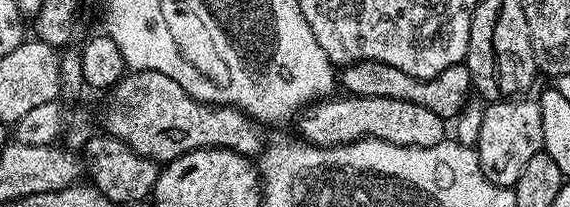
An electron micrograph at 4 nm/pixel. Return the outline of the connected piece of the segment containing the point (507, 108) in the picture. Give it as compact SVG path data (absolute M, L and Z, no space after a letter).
M516 97L491 101L483 108L480 136L474 148L479 154L481 173L493 185L504 189L514 188L517 177L521 177L521 169L537 153L544 150L543 126L541 125L541 105L538 98Z

